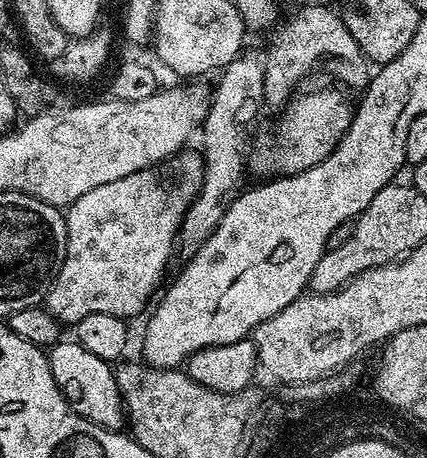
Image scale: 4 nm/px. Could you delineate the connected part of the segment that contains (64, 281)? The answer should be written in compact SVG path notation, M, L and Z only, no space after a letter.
M179 151L169 158L165 166L166 177L158 181L154 171L133 173L112 183L92 187L85 195L80 195L65 210L66 254L60 271L55 275L50 290L46 292L44 308L63 326L73 327L84 315L101 311L103 315L116 315L130 319L150 301L150 296L158 289L170 256L176 253L178 229L182 217L190 210L198 188L202 186L202 154Z

